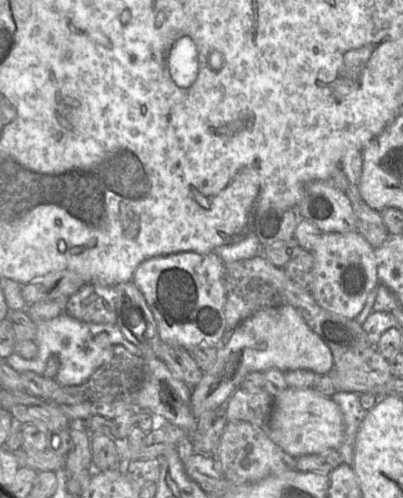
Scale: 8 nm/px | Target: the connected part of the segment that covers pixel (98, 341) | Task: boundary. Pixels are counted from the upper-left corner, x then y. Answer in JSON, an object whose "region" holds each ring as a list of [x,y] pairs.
{"region":[[[66,312],[53,319],[35,323],[37,325],[35,344],[38,347],[36,357],[27,360],[14,352],[5,359],[7,364],[19,373],[33,371],[42,375],[49,357],[56,355],[60,365],[55,380],[61,386],[76,386],[85,383],[100,366],[109,362],[117,346],[122,346],[129,354],[140,356],[139,349],[125,339],[116,324],[86,323],[73,318]]]}

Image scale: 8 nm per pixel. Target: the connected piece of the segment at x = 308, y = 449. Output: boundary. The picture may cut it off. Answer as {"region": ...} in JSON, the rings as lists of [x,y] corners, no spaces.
{"region":[[[287,387],[274,397],[271,418],[267,428],[269,438],[287,454],[298,458],[338,449],[344,440],[345,427],[342,412],[331,397],[325,397],[314,389]]]}

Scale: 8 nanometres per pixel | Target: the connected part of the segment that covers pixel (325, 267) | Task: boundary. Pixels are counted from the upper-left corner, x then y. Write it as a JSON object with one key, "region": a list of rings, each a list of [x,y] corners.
{"region":[[[358,232],[323,233],[312,252],[314,278],[312,296],[325,310],[349,319],[362,311],[369,293],[378,286],[375,248]]]}

